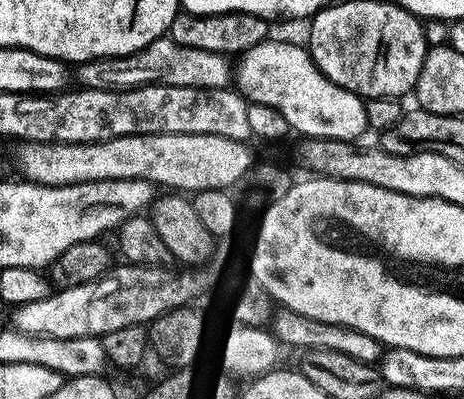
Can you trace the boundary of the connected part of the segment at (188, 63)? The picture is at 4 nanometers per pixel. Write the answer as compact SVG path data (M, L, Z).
M170 36L159 37L141 51L128 57L102 57L96 61L84 61L74 70L75 77L84 89L135 89L139 85L172 85L173 87L197 87L198 89L226 89L233 81L233 65L224 54L197 51L193 47L181 47Z

